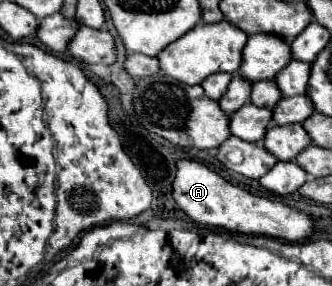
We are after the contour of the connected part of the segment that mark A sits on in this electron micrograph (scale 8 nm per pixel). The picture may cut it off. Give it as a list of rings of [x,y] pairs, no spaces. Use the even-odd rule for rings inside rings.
[[[178,160],[176,162],[176,178],[172,182],[172,198],[178,208],[194,222],[206,226],[220,226],[232,232],[242,234],[264,234],[272,238],[282,238],[288,242],[302,242],[308,240],[316,228],[316,222],[282,202],[272,202],[262,196],[254,196],[230,182],[226,182],[220,174],[204,166],[196,160]]]

